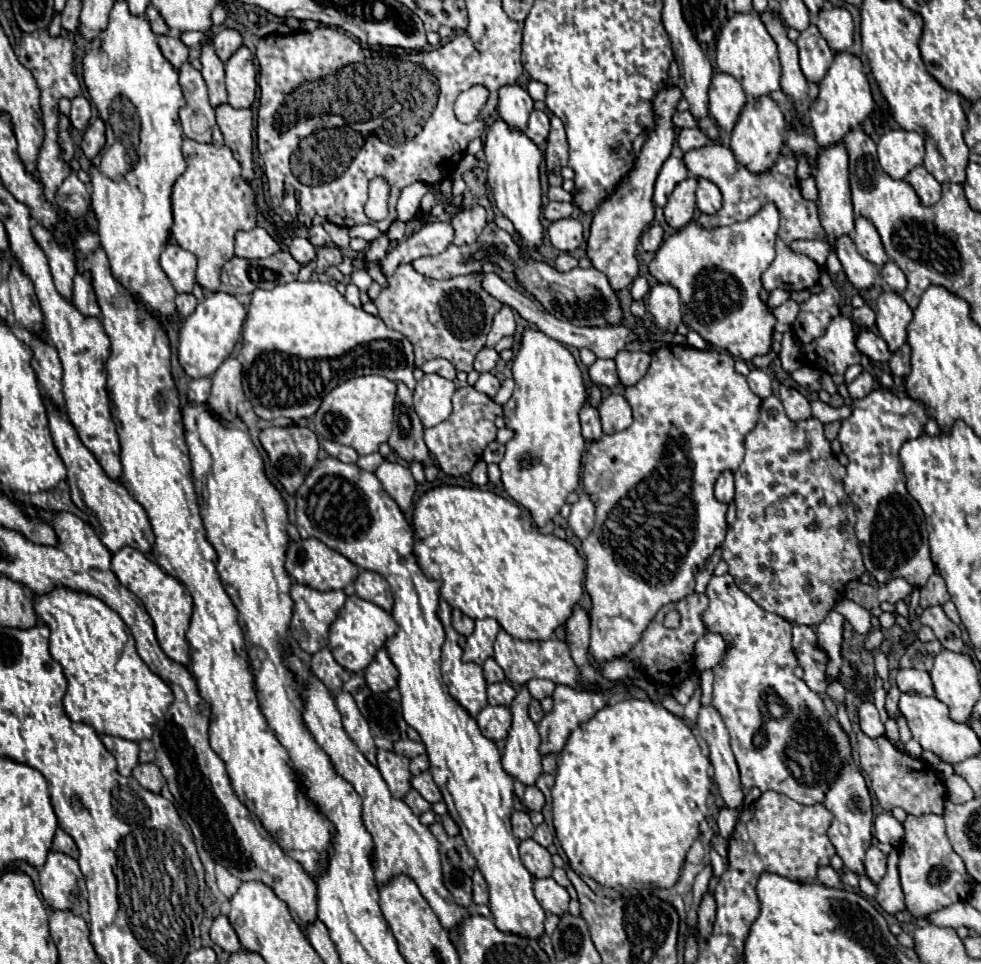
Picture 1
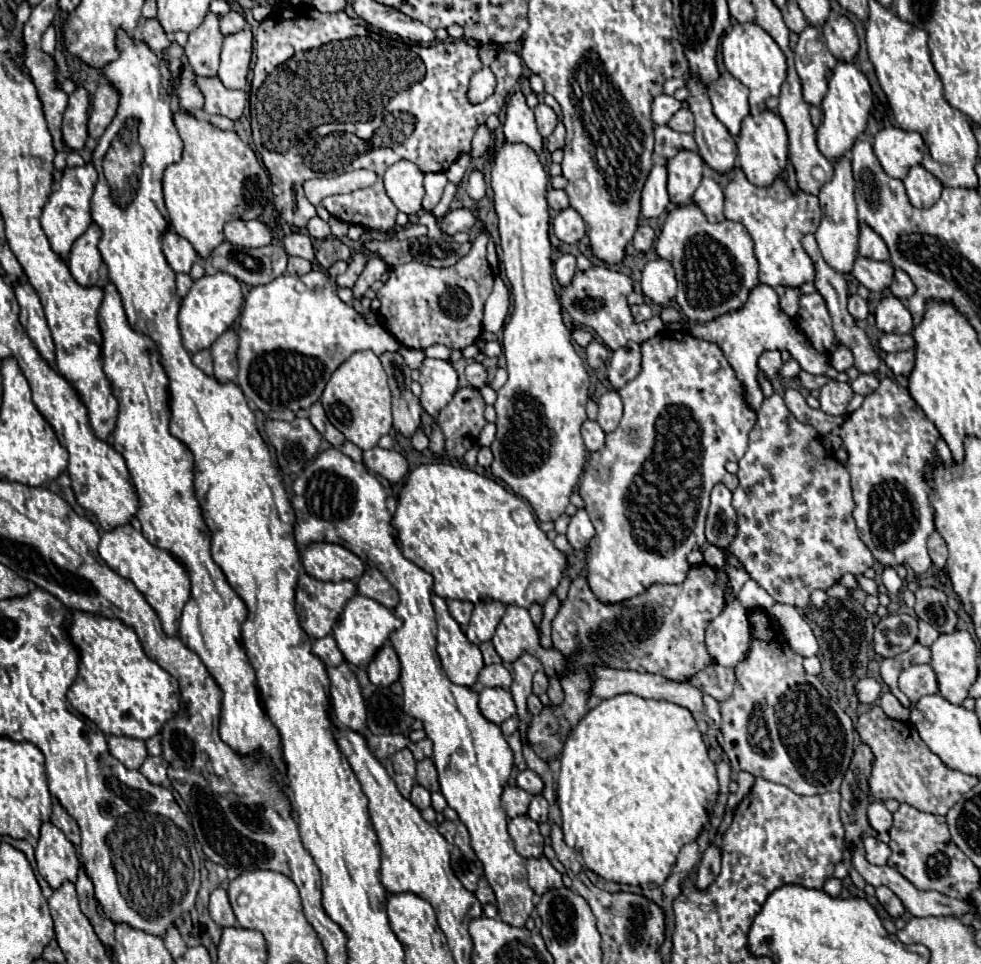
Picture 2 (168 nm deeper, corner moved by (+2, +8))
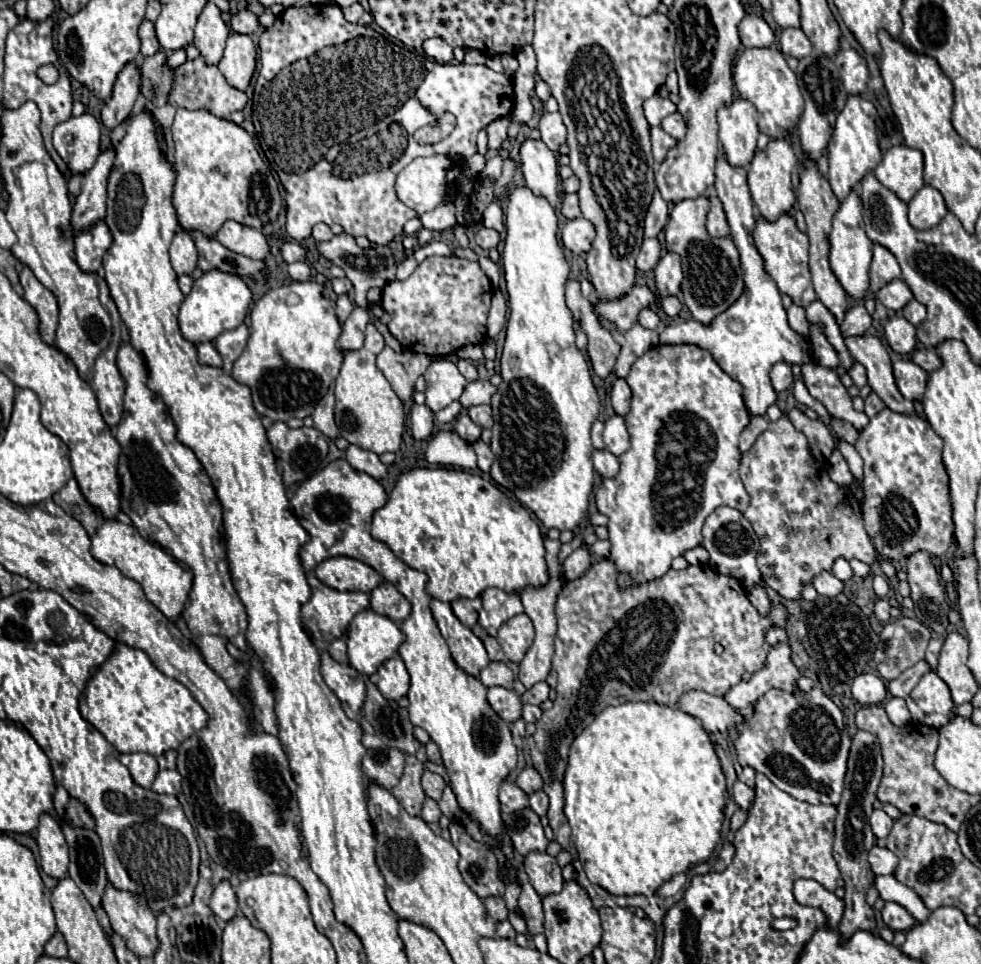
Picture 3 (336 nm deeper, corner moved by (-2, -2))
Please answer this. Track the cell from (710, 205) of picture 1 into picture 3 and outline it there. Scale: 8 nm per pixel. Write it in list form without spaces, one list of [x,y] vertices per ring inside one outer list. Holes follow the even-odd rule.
[[[710,196],[710,212],[708,212],[708,220],[706,220],[706,228],[710,236],[728,236],[730,234],[730,226],[726,222],[726,214],[722,208],[722,202],[716,196]]]

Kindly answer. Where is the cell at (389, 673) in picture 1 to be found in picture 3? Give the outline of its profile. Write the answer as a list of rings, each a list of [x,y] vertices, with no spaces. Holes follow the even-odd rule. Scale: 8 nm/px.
[[[394,654],[378,668],[378,688],[388,700],[400,700],[402,696],[406,696],[408,686],[410,676],[398,654]]]

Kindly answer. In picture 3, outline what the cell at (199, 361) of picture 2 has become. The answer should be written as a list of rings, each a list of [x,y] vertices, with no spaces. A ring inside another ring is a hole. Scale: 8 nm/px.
[[[212,342],[198,344],[198,362],[204,364],[204,366],[214,366],[214,368],[220,368],[222,366],[222,358],[216,352],[216,348],[214,348]]]

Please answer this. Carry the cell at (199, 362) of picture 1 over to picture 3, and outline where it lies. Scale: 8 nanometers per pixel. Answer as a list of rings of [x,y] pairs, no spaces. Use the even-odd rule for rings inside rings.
[[[218,270],[208,272],[202,278],[194,280],[192,292],[182,302],[182,308],[178,314],[180,332],[194,346],[198,346],[202,342],[212,342],[222,332],[234,330],[236,326],[240,326],[244,322],[250,302],[252,302],[252,292],[240,276],[230,276],[230,274],[224,274]]]

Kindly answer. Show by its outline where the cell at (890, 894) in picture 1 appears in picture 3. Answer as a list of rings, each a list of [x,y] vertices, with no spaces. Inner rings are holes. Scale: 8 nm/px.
[[[886,902],[884,904],[884,908],[882,908],[882,918],[884,918],[884,922],[886,922],[886,926],[888,928],[892,928],[892,930],[910,930],[914,924],[916,924],[916,920],[908,914],[908,910],[906,908],[902,908],[900,904],[896,904],[896,902]]]

